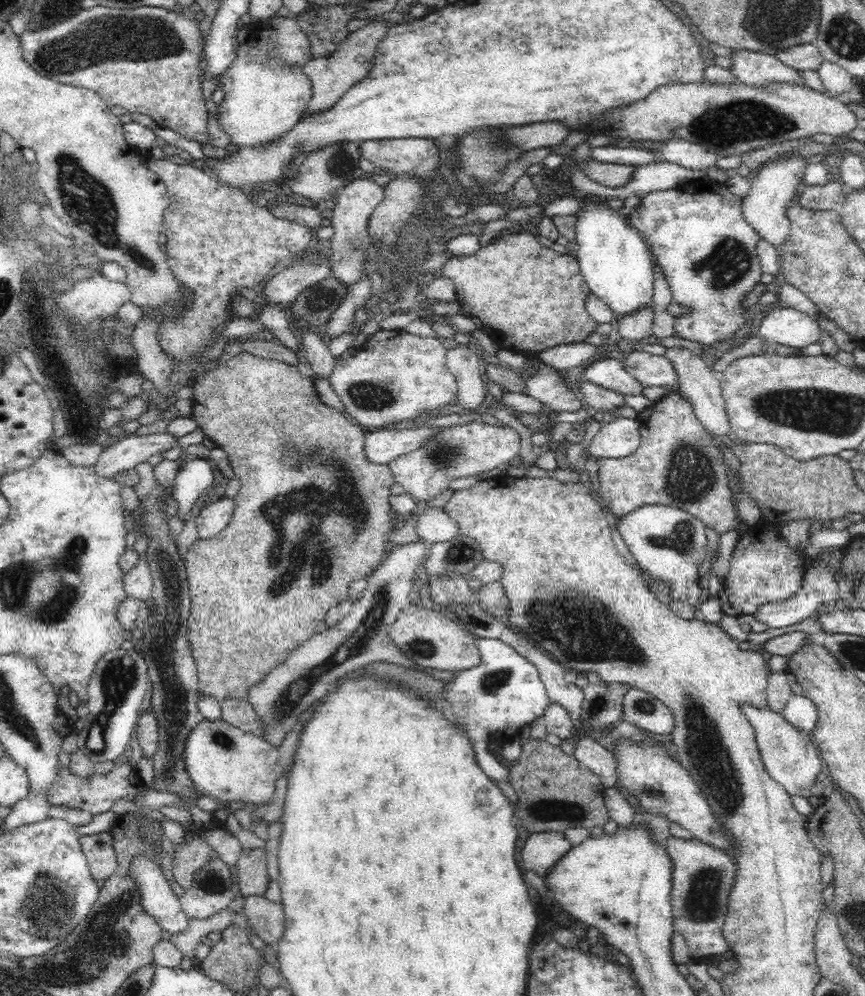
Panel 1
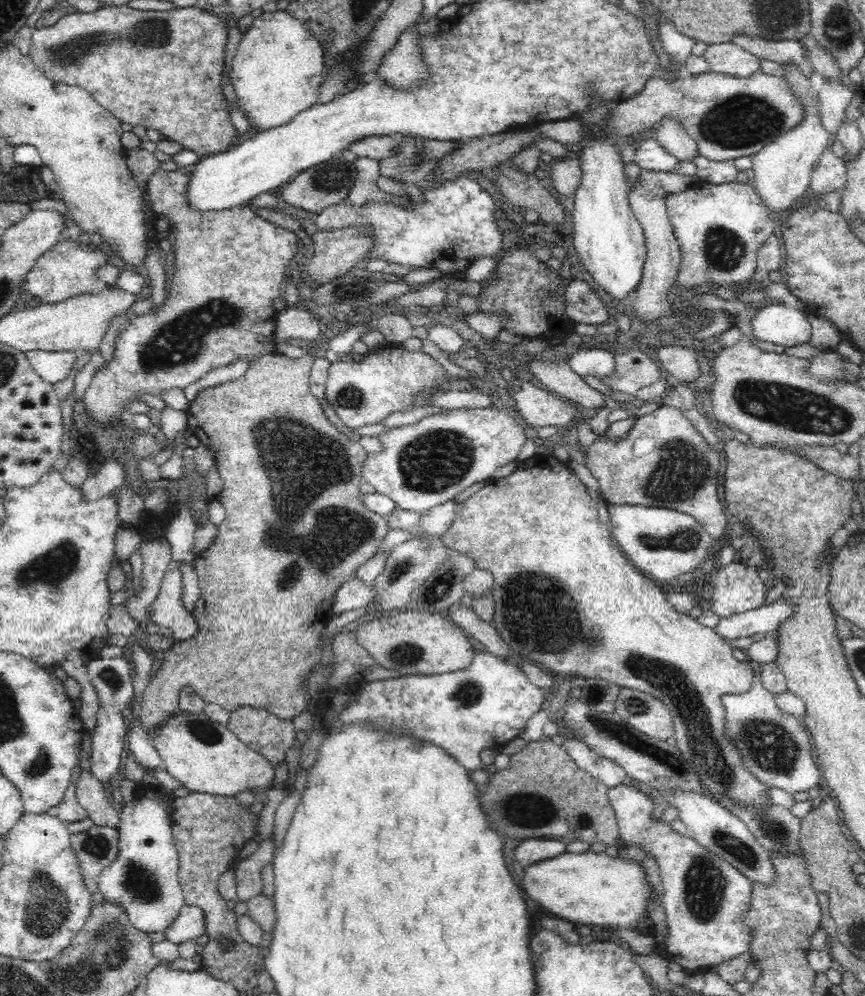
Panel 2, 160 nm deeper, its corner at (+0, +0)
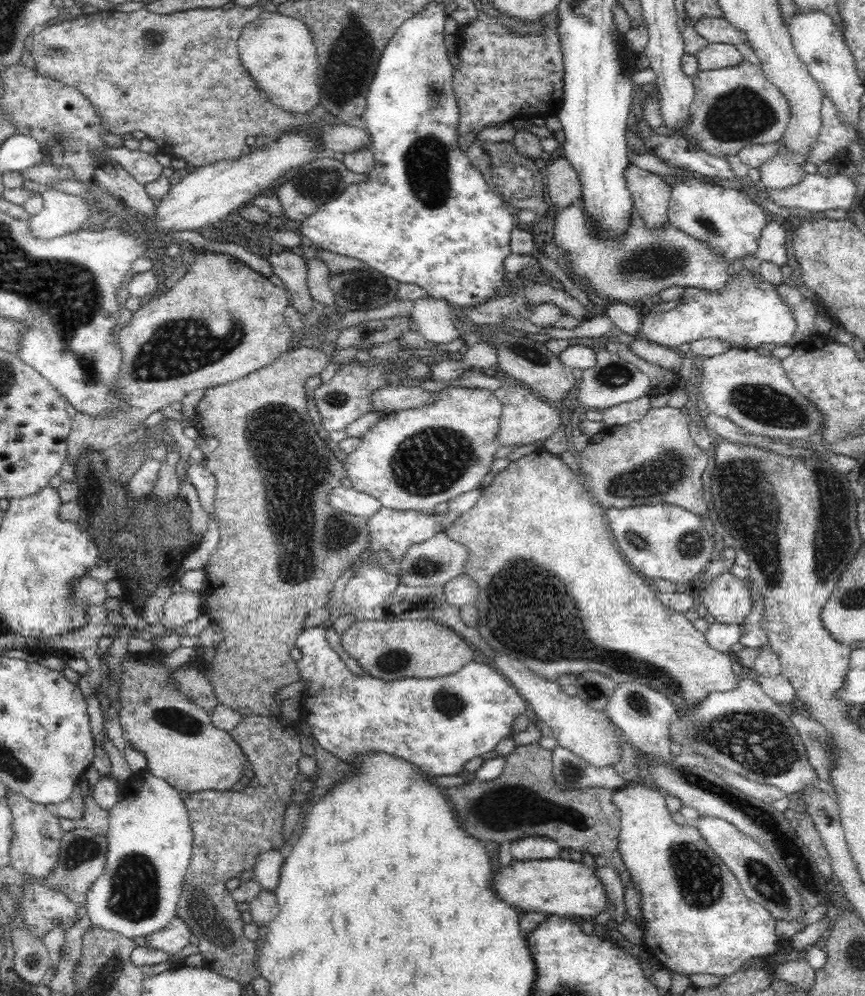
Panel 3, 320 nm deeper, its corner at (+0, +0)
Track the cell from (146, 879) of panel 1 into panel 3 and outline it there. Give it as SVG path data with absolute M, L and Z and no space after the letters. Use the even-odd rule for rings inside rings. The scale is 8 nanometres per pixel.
M139 770L126 780L120 792L119 803L108 812L108 822L105 871L90 885L87 893L85 908L88 919L98 928L116 932L130 939L152 935L165 928L177 915L184 875L191 861L193 849L194 833L189 812L180 797L180 792L171 784L152 776L148 770Z

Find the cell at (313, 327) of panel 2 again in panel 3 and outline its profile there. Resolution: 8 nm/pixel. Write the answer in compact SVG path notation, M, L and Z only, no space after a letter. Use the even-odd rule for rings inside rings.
M288 252L270 253L264 257L269 262L271 272L280 278L284 288L290 292L292 306L300 314L312 310L312 300L306 280L306 261L302 257Z

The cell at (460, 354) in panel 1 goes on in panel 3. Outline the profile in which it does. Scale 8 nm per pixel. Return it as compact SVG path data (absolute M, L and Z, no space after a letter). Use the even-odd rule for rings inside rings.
M424 296L413 301L410 317L427 341L442 344L459 336L453 323L453 310L454 307L444 299Z

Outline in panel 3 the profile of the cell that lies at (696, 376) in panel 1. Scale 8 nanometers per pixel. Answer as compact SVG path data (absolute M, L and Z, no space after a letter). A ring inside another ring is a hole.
M640 335L635 336L628 346L634 354L650 364L656 364L666 370L675 370L676 372L680 370L681 358L677 351L672 351L668 347L648 341Z

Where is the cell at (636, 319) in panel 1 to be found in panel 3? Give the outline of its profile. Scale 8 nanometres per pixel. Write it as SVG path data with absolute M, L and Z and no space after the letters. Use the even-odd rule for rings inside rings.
M632 164L624 170L624 178L634 209L642 215L646 226L658 228L660 224L669 222L666 211L669 208L670 185L656 173Z

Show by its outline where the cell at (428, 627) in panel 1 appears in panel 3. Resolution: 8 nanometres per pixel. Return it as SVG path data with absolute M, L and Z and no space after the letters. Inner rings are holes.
M430 619L355 621L339 637L346 654L356 660L366 674L378 680L448 676L458 672L462 664L468 664L472 660L472 646L464 644L464 639L459 634L440 626L440 623L430 622Z

